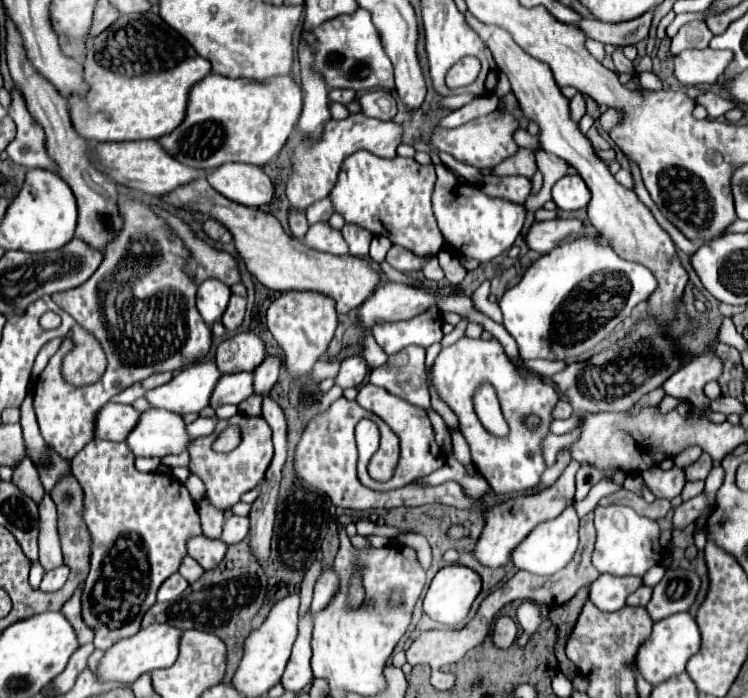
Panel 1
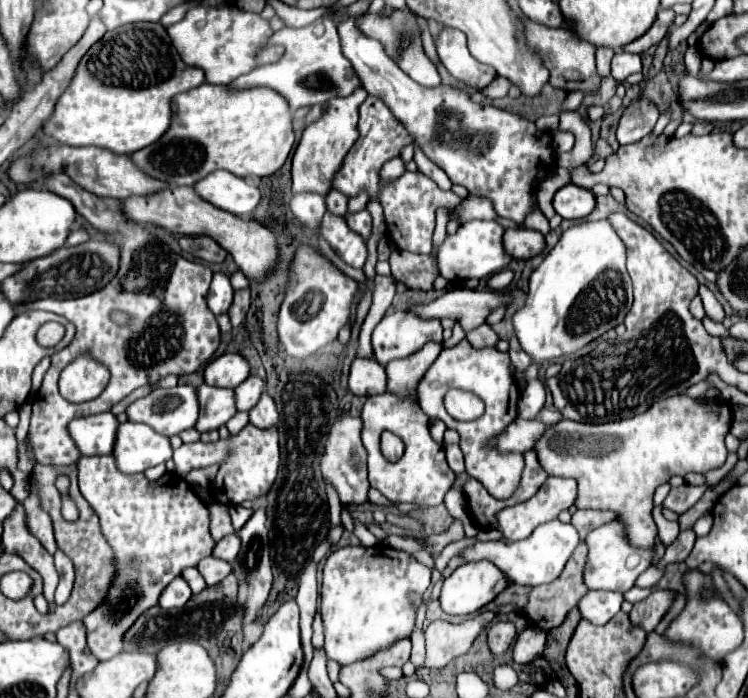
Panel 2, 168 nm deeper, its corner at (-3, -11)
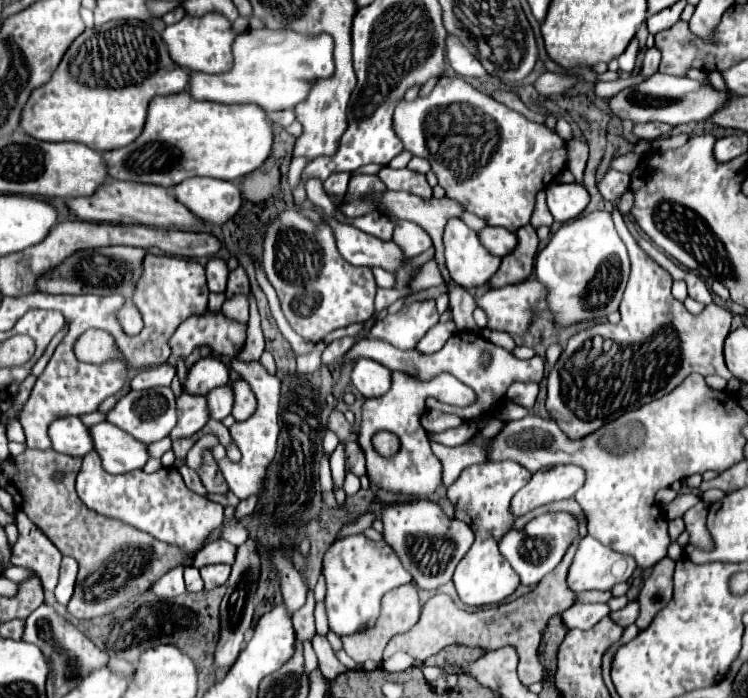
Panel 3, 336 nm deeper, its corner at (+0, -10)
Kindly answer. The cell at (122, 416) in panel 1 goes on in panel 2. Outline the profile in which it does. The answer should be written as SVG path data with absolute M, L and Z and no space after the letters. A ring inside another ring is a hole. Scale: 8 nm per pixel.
M98 413L82 419L74 419L68 427L82 455L108 455L114 449L118 419L108 413Z

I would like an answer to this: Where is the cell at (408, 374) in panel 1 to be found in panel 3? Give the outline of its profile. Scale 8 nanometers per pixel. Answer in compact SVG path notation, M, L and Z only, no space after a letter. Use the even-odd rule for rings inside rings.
M449 320L449 322L445 322L445 324L437 324L437 326L433 326L425 336L423 336L423 340L417 344L417 352L421 352L421 354L435 354L435 352L439 352L443 346L445 346L445 342L453 336L457 332L457 328L455 328L455 324L453 324L453 320Z

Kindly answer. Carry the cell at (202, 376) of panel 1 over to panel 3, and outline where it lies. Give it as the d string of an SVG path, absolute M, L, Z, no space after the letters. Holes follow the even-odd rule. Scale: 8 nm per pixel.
M157 386L149 390L131 390L127 396L123 396L115 408L107 414L107 422L119 426L121 430L129 432L131 436L139 438L141 442L157 442L171 434L171 430L177 424L177 398L169 386Z

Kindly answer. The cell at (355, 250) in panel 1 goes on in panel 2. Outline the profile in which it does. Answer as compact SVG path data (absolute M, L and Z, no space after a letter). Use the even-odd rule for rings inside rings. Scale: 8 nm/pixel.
M362 209L362 211L358 211L358 213L350 213L350 215L346 217L346 221L348 221L348 227L350 227L352 231L356 231L358 235L362 235L364 239L370 237L372 215L370 215L368 209Z

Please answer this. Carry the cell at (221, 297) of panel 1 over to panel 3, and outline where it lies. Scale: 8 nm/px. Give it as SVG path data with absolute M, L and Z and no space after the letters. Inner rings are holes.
M211 258L205 270L207 270L207 286L209 286L209 290L215 292L215 294L225 292L227 274L229 274L227 264L221 258Z

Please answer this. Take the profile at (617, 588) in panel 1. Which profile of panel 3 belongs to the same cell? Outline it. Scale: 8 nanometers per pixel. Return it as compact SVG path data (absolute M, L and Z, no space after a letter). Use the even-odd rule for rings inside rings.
M577 602L569 610L561 614L563 622L567 628L579 628L579 630L589 630L593 628L601 618L609 614L609 604L599 604L599 602Z

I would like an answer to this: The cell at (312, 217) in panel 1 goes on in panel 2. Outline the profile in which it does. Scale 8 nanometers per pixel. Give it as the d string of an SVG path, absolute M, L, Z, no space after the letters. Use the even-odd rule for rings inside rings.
M330 191L330 195L326 195L326 209L330 213L336 213L336 215L344 215L346 213L346 207L348 205L348 199L346 195L342 195L340 191Z

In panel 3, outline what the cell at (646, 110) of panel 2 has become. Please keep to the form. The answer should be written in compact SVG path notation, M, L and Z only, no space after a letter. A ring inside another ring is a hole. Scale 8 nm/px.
M647 122L647 124L633 124L633 134L637 138L645 138L645 140L655 140L659 136L669 134L673 128L667 124L657 124L657 122Z

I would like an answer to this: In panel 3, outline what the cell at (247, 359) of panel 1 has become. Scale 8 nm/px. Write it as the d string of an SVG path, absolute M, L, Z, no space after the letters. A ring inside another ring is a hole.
M201 358L193 364L187 376L187 390L193 394L209 394L217 386L225 386L231 380L231 368L219 358Z

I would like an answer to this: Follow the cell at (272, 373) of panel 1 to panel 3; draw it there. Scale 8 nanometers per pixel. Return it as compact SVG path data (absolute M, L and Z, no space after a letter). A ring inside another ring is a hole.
M219 386L215 390L211 390L211 394L207 394L207 402L211 402L211 418L223 420L231 414L233 410L233 388L227 386Z

